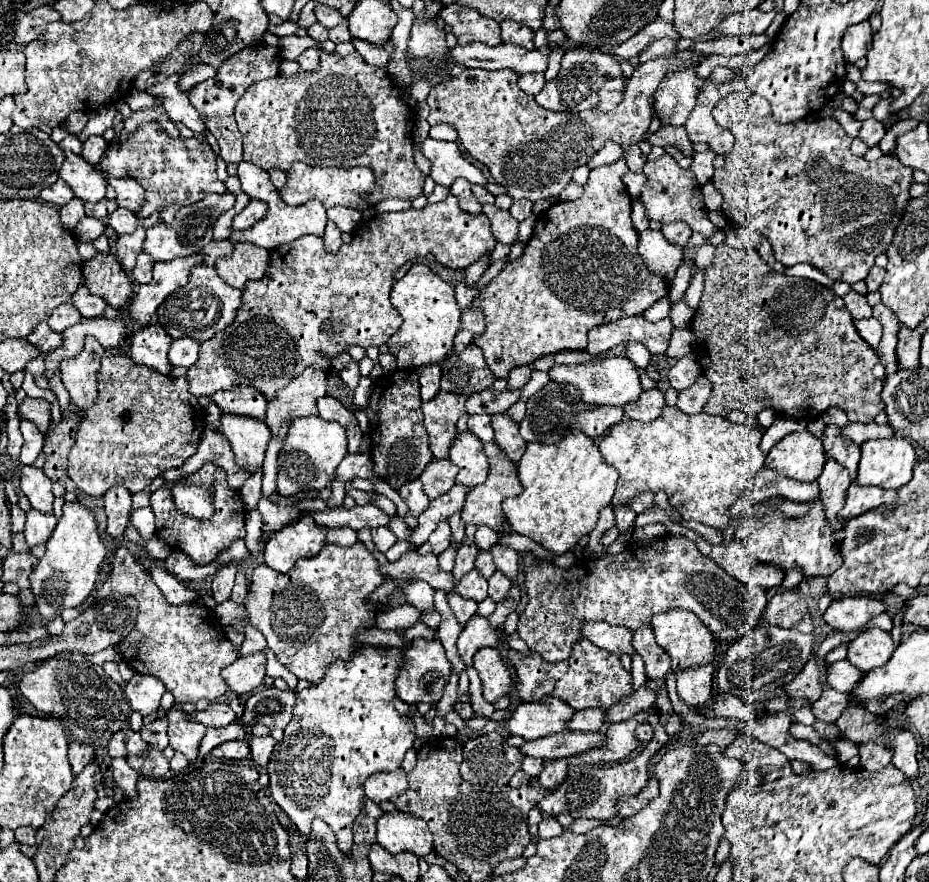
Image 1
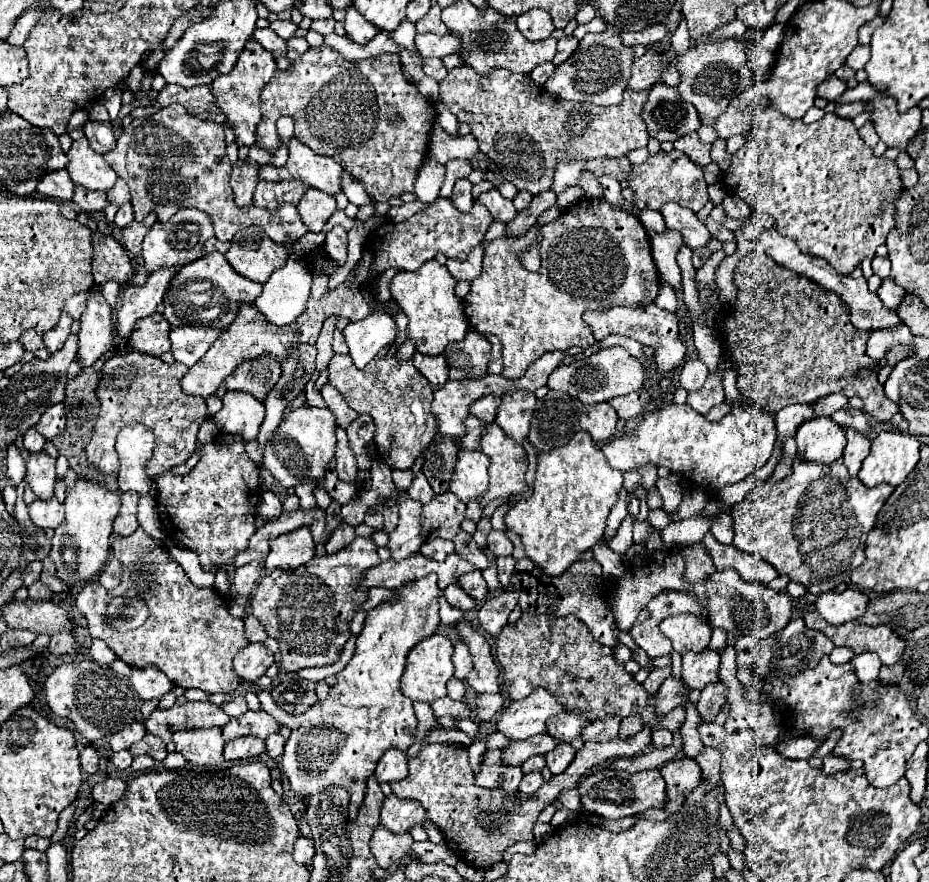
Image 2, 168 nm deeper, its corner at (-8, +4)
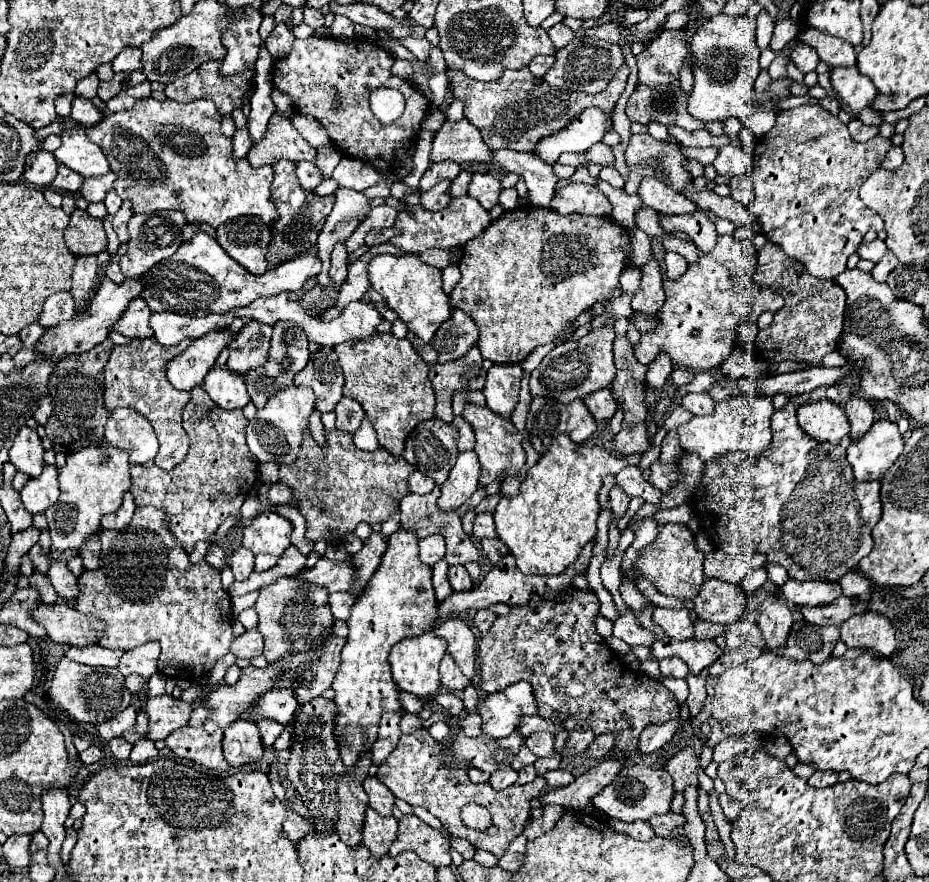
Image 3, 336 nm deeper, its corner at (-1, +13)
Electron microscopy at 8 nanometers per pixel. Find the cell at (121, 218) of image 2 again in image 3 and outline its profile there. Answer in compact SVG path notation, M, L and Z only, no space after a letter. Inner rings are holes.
M111 189L111 191L107 193L107 197L105 197L103 203L105 203L109 215L115 215L115 213L119 211L119 207L121 207L121 197L115 193L115 189Z

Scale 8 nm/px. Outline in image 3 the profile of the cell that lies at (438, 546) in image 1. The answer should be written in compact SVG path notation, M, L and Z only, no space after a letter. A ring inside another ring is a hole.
M431 535L425 539L419 539L419 559L427 565L437 563L445 557L445 541L439 535Z

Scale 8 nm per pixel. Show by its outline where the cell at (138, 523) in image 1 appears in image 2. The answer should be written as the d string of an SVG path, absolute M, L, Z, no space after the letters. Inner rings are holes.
M130 424L124 426L116 440L116 452L120 456L118 488L136 490L140 496L146 496L152 480L144 472L144 464L154 450L154 436L146 426Z

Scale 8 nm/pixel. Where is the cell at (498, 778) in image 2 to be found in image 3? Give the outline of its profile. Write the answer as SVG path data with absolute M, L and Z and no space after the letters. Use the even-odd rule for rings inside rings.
M511 767L509 769L501 769L501 771L495 771L491 773L489 777L489 785L493 789L507 789L509 785L513 785L517 779L517 771L513 771Z

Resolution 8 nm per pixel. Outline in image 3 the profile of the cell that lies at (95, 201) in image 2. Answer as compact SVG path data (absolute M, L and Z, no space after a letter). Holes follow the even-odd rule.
M59 163L57 169L57 177L53 179L53 187L59 191L79 191L79 185L83 183L83 177L79 177L79 173L67 169L67 165Z

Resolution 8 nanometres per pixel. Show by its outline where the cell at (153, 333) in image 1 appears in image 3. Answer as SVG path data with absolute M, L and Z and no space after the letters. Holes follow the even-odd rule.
M137 297L125 307L119 321L115 325L111 325L111 331L117 331L117 333L131 337L131 339L153 337L149 317L151 317L151 311L147 309L147 303L141 297Z

